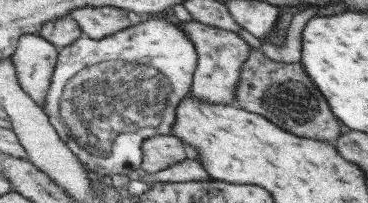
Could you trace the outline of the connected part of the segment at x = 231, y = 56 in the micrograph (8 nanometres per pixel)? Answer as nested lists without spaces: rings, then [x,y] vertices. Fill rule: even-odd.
[[[191,19],[178,21],[178,25],[195,43],[198,50],[198,68],[194,74],[193,98],[217,104],[231,105],[236,101],[236,88],[240,84],[242,66],[250,57],[251,47],[236,32],[215,28]]]

